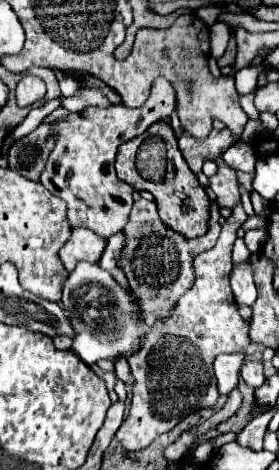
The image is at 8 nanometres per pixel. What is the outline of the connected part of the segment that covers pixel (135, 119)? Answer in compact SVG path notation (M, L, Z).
M156 78L150 98L138 110L126 106L86 108L72 112L66 120L58 122L58 144L52 150L40 182L44 188L60 196L68 206L68 222L72 228L88 228L108 240L124 230L132 208L132 188L118 180L114 158L118 146L148 130L158 120L170 120L176 108L176 90L166 78Z

